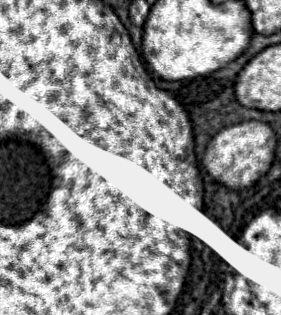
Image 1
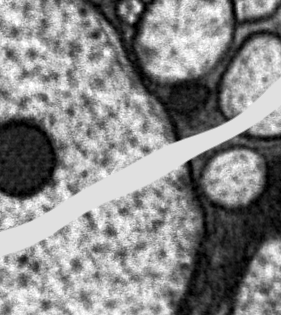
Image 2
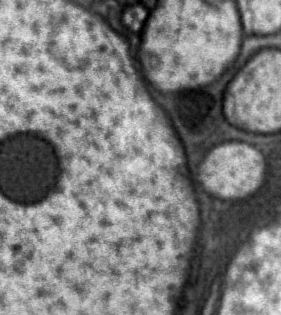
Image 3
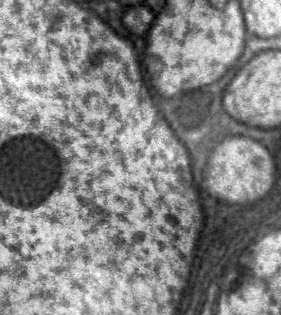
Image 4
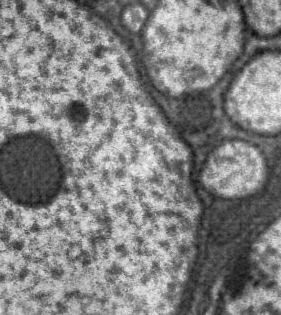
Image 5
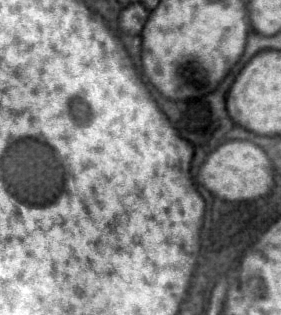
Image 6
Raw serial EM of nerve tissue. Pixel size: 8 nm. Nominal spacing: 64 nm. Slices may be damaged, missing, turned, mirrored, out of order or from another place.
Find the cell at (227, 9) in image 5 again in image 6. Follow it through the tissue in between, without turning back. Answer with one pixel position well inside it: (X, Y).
(190, 43)

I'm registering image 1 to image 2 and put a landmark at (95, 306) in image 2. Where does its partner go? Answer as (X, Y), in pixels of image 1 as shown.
(78, 308)

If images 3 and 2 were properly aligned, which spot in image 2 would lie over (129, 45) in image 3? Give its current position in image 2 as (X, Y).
(124, 36)

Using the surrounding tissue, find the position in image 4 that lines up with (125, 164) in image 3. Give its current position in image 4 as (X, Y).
(127, 165)

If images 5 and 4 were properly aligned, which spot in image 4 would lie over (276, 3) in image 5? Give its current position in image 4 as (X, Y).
(278, 5)

